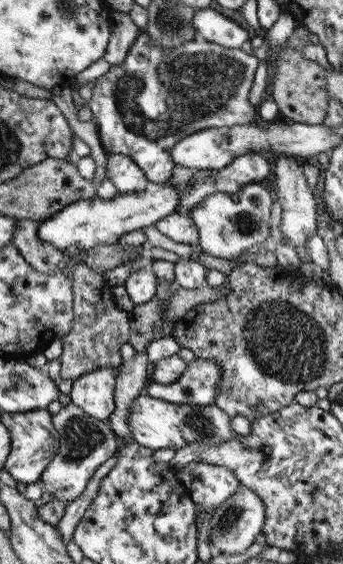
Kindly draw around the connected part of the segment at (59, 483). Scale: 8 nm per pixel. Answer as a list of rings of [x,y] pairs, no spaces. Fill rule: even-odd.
[[[72,404],[52,415],[52,422],[58,432],[58,453],[42,473],[40,481],[54,500],[70,503],[84,492],[94,472],[114,455],[118,446],[117,436],[109,424],[90,417],[90,414]]]

